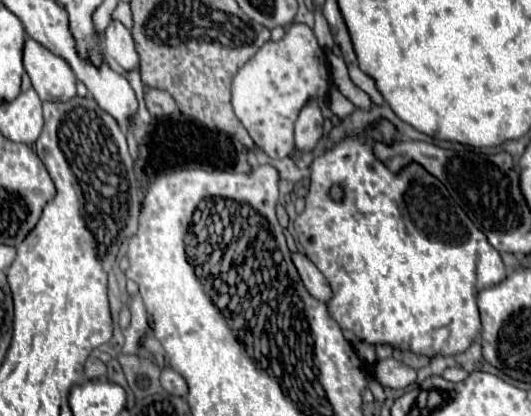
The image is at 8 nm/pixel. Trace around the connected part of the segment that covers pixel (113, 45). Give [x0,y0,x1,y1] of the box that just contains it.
[105,20,139,72]

